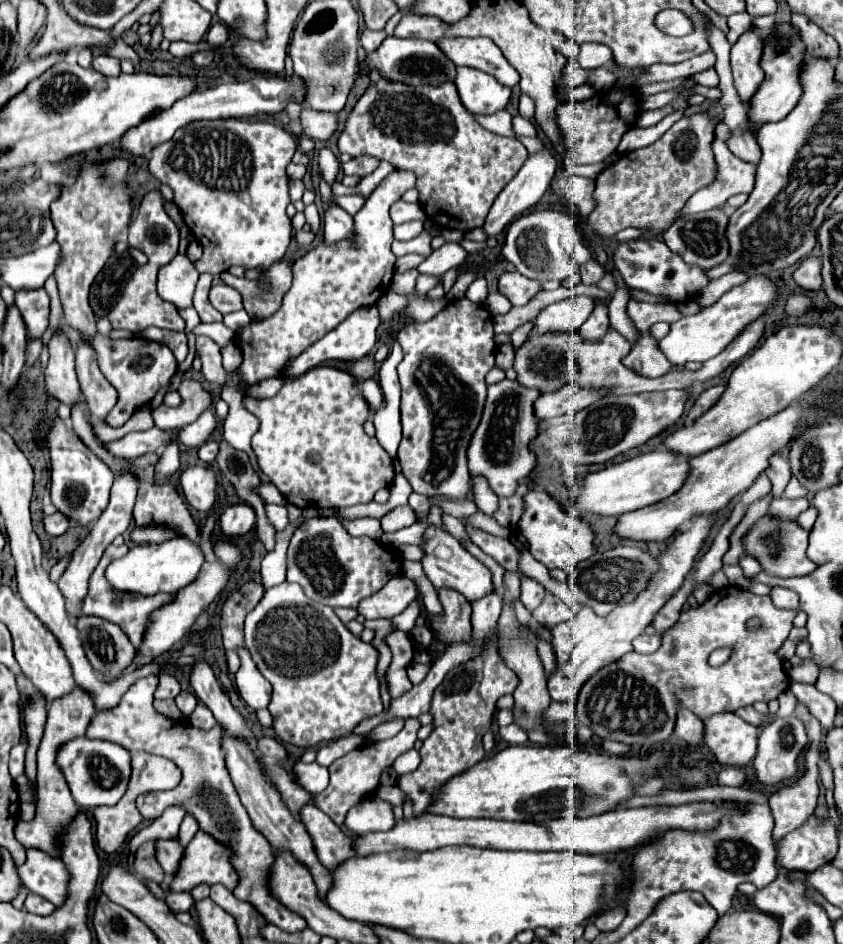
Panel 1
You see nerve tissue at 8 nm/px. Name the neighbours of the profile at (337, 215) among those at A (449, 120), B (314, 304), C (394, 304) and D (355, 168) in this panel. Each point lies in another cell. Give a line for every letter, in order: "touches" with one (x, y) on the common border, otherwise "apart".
A: apart
B: touches (343, 238)
C: apart
D: apart

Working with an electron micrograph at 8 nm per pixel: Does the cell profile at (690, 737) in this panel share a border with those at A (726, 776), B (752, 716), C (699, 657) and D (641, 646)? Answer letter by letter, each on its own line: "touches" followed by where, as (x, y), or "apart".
A: apart
B: apart
C: touches (679, 711)
D: apart

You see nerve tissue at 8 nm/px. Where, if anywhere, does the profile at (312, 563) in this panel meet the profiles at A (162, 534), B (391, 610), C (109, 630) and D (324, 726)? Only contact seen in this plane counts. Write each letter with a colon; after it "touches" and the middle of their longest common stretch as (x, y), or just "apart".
A: apart
B: touches (379, 588)
C: apart
D: touches (307, 596)

